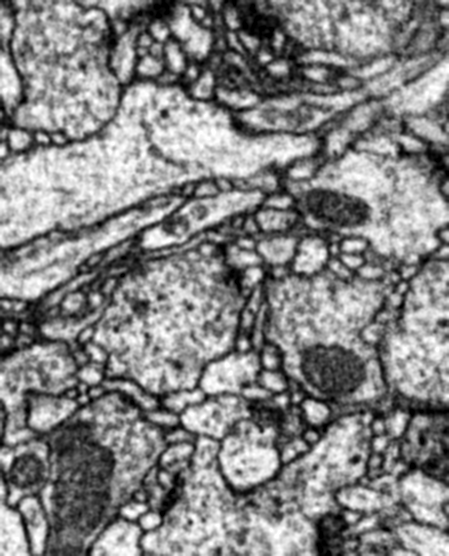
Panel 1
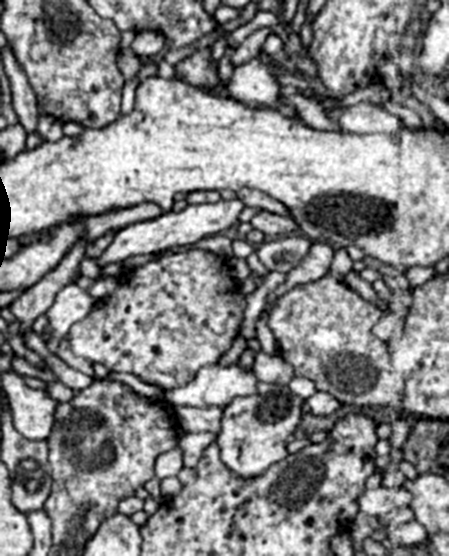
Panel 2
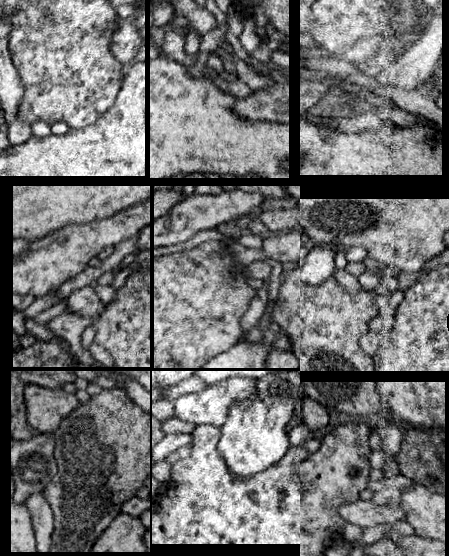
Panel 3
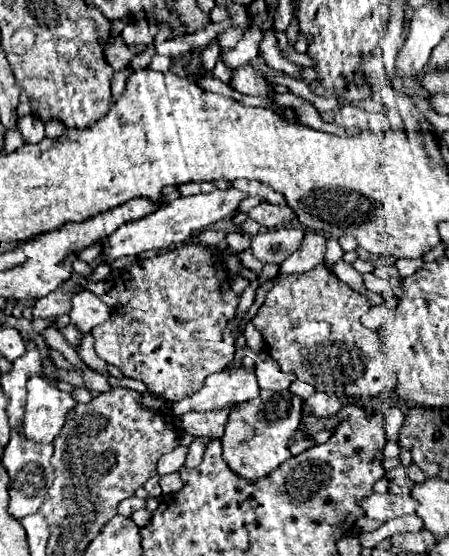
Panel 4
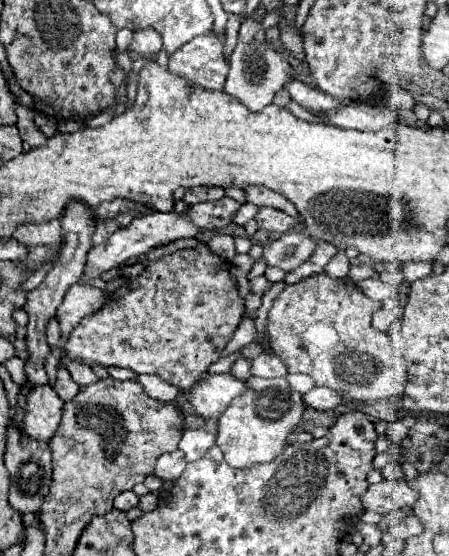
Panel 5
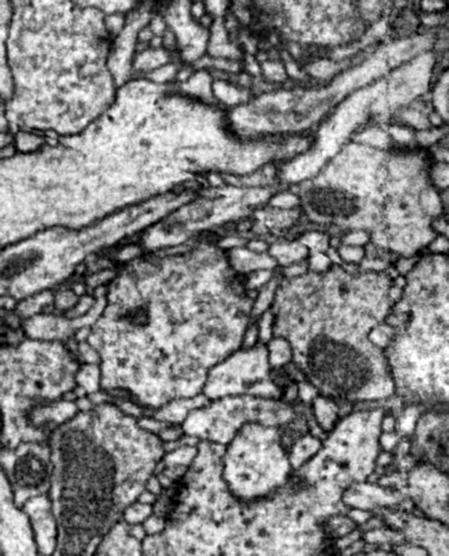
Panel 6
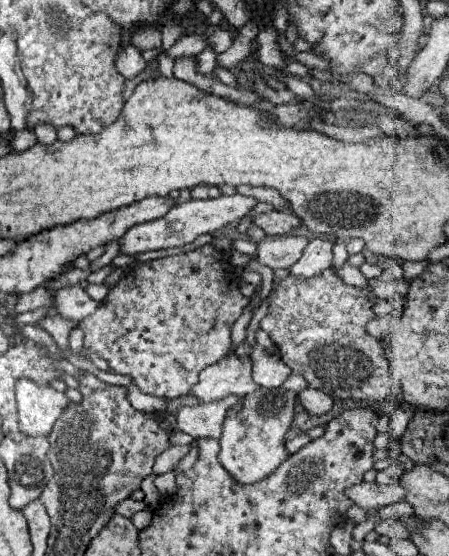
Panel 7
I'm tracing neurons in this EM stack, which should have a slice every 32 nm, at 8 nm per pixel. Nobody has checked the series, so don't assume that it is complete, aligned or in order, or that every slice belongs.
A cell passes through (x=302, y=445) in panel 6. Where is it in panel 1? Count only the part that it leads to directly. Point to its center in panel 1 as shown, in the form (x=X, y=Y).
(x=295, y=447)

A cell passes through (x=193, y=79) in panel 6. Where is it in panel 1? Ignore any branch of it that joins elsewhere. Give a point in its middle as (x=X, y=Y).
(x=203, y=89)

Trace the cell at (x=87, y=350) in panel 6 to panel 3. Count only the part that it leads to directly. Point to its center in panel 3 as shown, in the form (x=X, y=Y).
(x=101, y=355)

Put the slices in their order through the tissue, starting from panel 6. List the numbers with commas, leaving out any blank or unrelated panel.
6, 1, 3, 7, 4, 2, 5

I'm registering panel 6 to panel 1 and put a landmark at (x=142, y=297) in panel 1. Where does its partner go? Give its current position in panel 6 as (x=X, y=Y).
(x=138, y=302)

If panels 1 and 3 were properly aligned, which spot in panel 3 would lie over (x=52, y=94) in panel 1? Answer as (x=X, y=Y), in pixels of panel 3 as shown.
(x=51, y=90)

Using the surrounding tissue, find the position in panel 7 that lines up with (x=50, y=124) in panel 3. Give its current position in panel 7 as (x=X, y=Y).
(x=55, y=131)

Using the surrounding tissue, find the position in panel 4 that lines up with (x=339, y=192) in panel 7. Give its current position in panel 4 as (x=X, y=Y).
(x=333, y=189)

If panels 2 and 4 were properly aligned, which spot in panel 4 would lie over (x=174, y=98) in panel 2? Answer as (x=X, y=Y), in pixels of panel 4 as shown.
(x=167, y=90)

